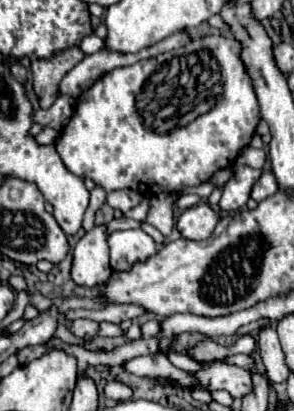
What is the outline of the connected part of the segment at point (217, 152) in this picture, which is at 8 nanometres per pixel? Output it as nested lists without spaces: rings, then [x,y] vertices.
[[[205,36],[205,38],[197,38],[191,44],[177,48],[173,52],[165,52],[155,58],[141,60],[131,66],[123,66],[123,68],[115,68],[113,72],[107,72],[101,80],[97,80],[89,90],[85,90],[79,96],[75,114],[69,120],[69,124],[61,130],[61,134],[55,142],[55,148],[69,172],[73,172],[79,178],[91,178],[105,192],[131,188],[131,190],[141,192],[145,198],[151,198],[157,194],[179,192],[185,186],[199,186],[199,184],[207,182],[213,176],[213,172],[217,172],[221,168],[229,168],[235,162],[237,154],[249,144],[247,140],[251,140],[251,136],[255,134],[257,124],[259,124],[259,104],[257,104],[257,94],[253,92],[253,80],[249,80],[249,72],[245,68],[245,62],[241,60],[241,44],[235,38],[227,38],[227,36]]]

